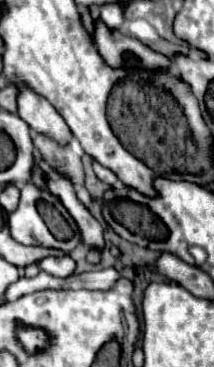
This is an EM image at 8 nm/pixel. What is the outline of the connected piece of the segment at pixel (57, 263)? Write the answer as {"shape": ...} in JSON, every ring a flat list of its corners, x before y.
{"shape":[[65,255,65,257,47,257,39,261,39,267,55,277,69,277,75,273,77,263,69,255]]}

